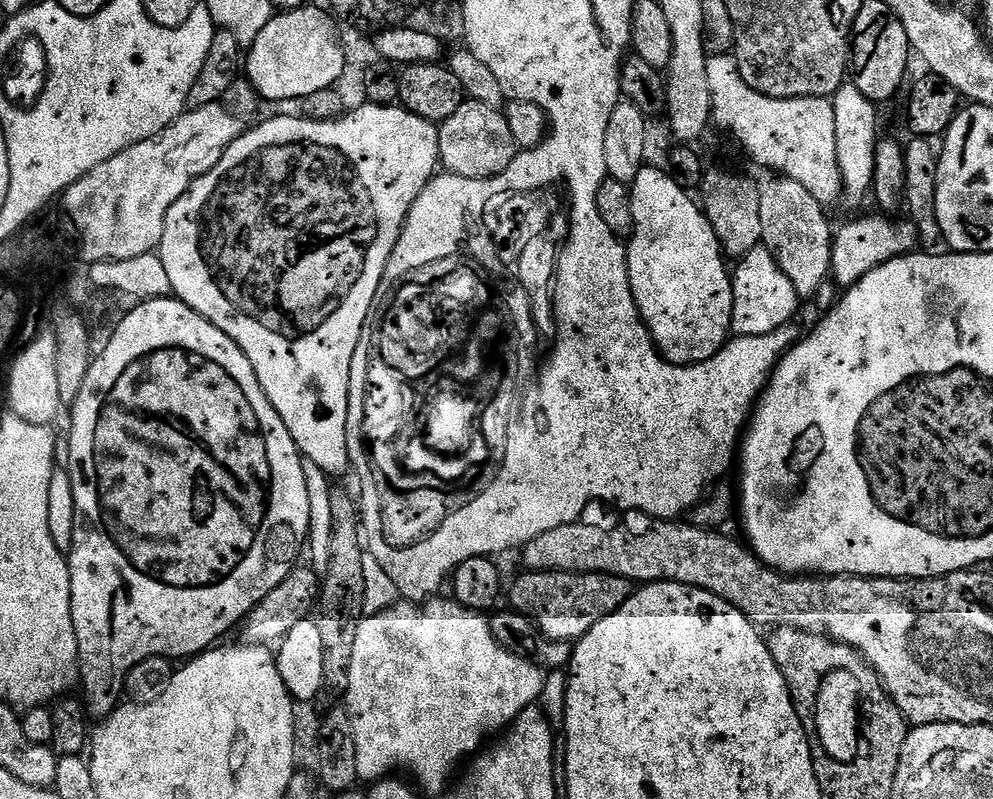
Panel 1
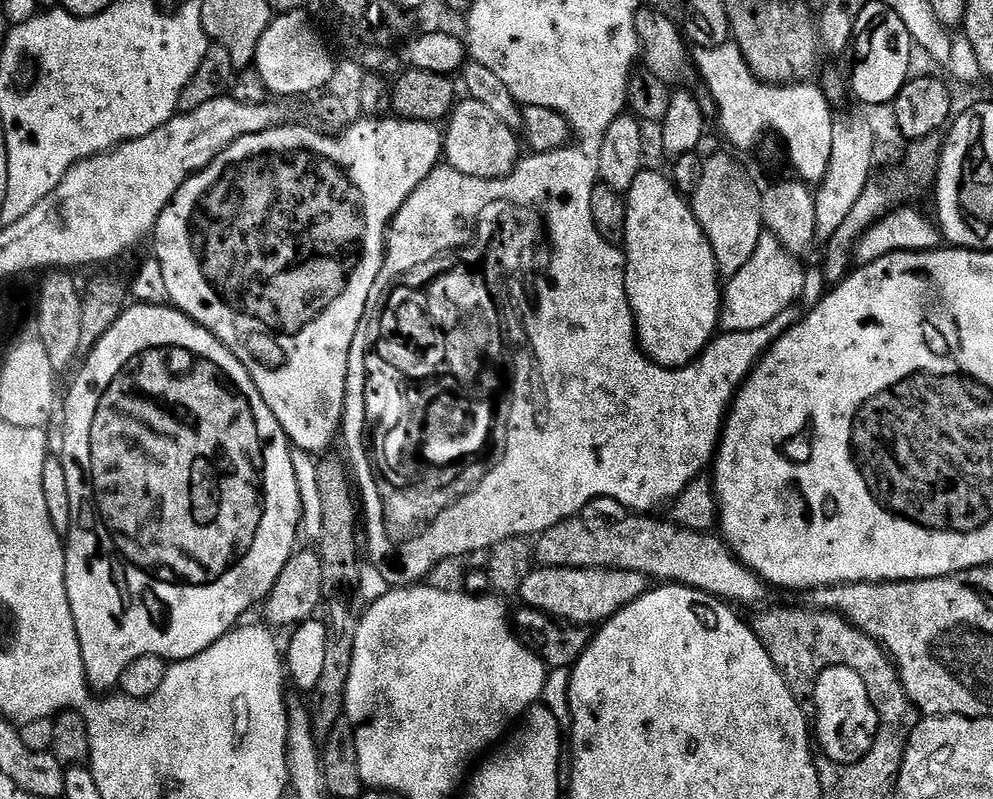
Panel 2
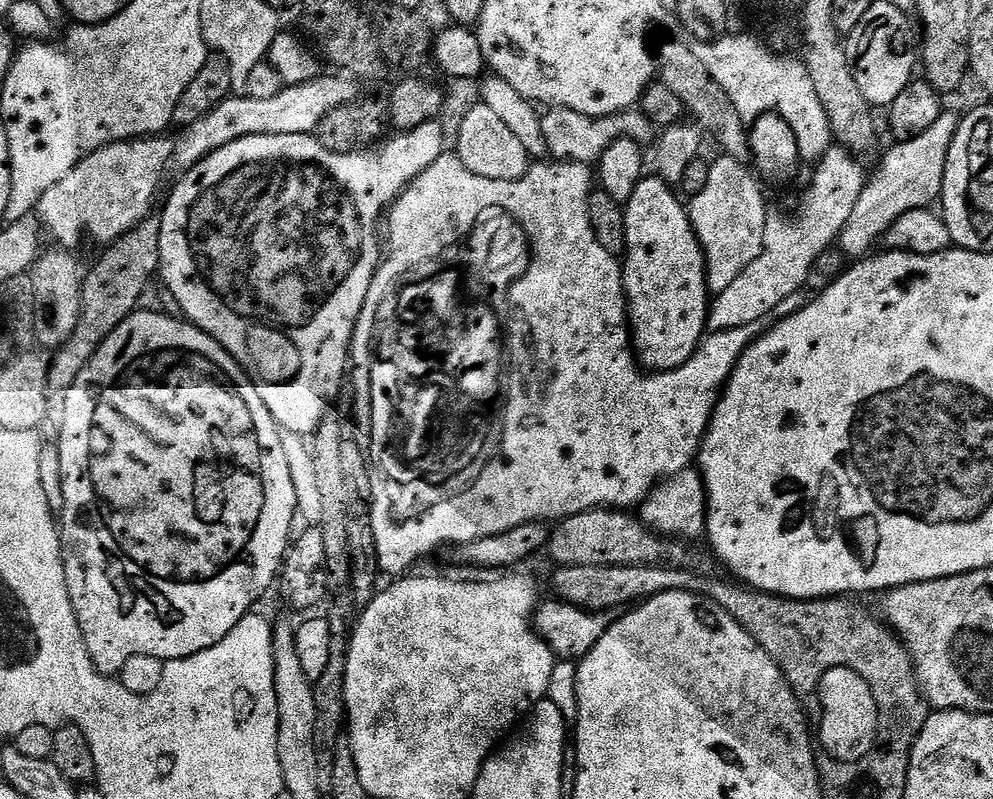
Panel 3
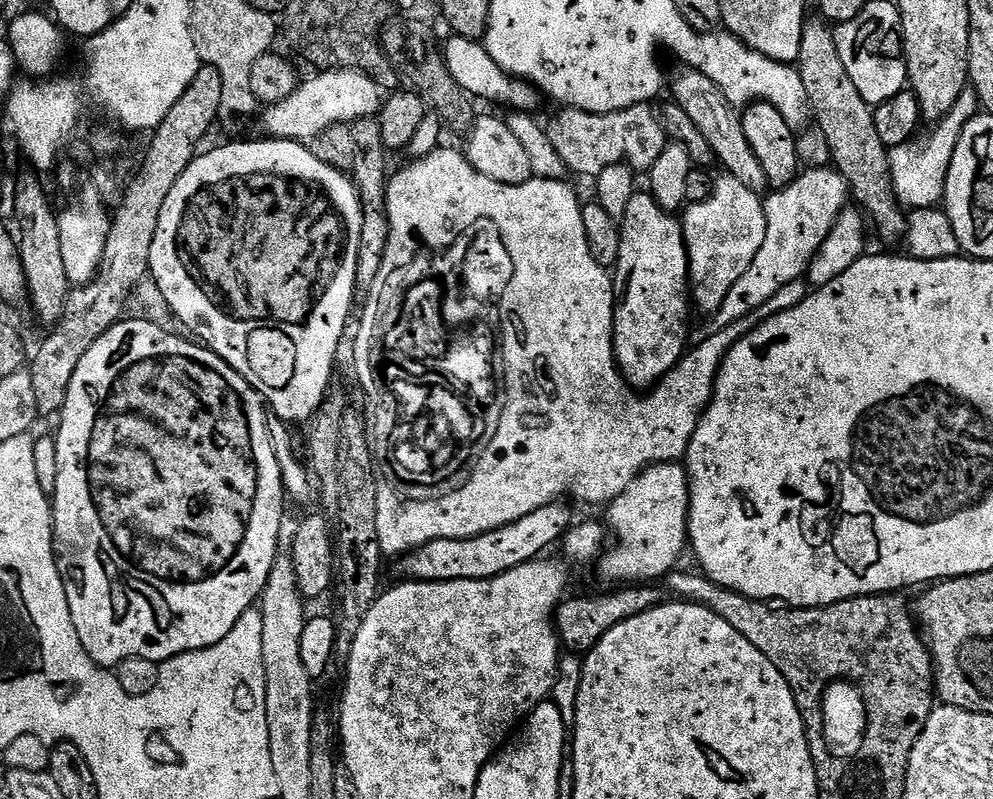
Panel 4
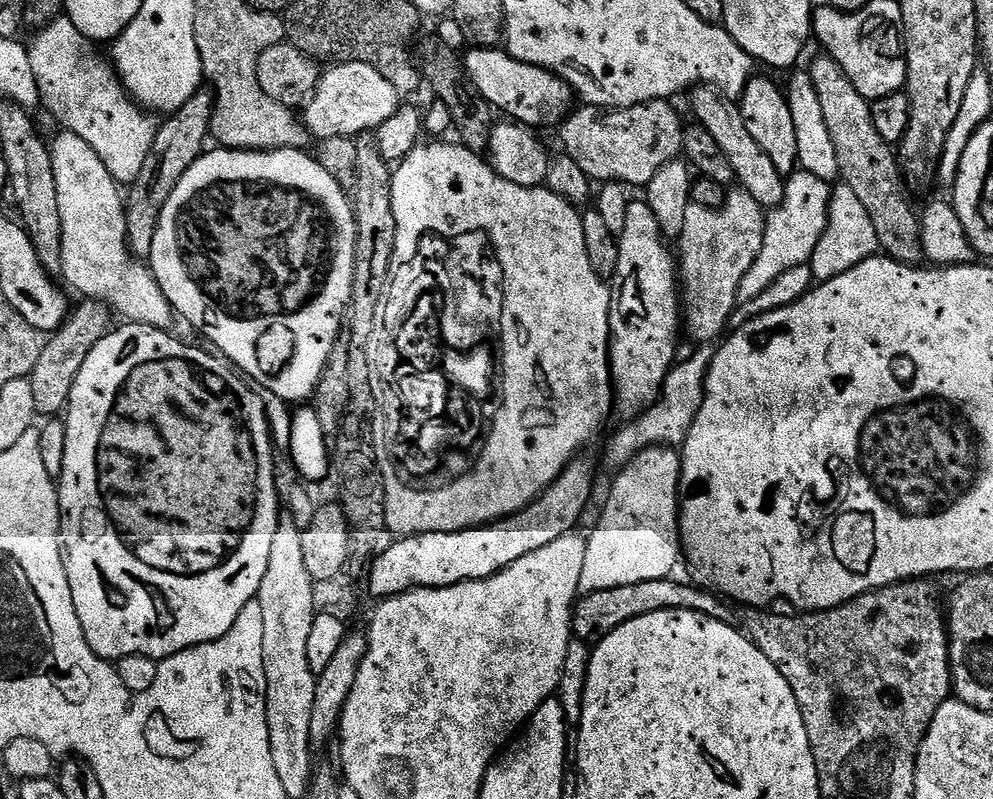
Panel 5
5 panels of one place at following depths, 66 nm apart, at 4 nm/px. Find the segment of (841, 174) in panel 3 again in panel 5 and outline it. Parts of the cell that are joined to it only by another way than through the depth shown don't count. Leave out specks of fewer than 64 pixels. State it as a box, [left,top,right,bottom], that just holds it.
[736,168,831,303]

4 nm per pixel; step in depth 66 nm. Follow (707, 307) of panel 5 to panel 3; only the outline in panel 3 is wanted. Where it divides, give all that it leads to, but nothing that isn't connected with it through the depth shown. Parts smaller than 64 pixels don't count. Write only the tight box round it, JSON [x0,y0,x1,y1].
[687,154,770,294]

